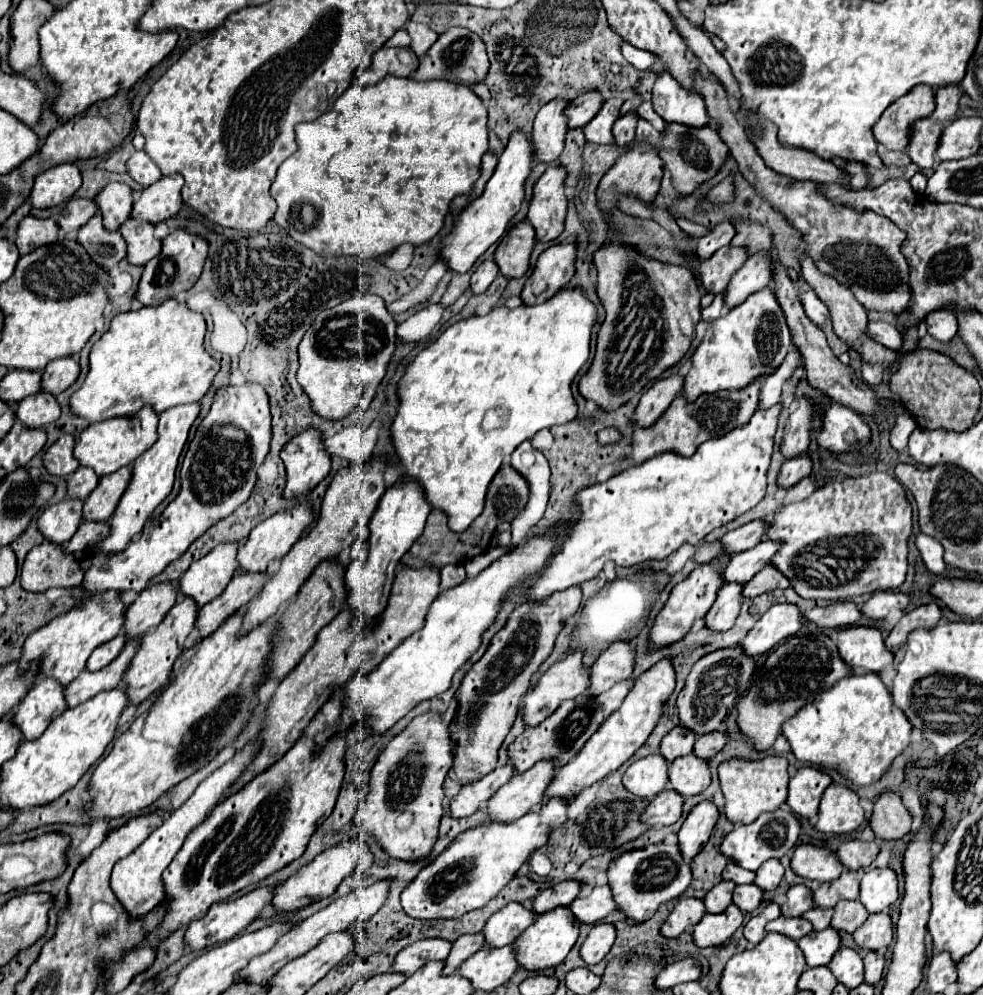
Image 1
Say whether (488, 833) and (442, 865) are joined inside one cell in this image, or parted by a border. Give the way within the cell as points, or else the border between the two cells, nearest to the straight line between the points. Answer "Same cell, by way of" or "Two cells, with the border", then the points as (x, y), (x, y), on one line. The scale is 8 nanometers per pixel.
Same cell, by way of (481, 848), (441, 861)

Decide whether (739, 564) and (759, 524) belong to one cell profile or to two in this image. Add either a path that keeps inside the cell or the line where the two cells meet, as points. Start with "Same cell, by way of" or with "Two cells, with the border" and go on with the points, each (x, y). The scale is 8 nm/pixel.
Two cells, with the border (733, 554), (741, 554), (742, 551), (750, 550), (752, 547), (758, 545), (758, 543), (761, 543), (765, 537)

